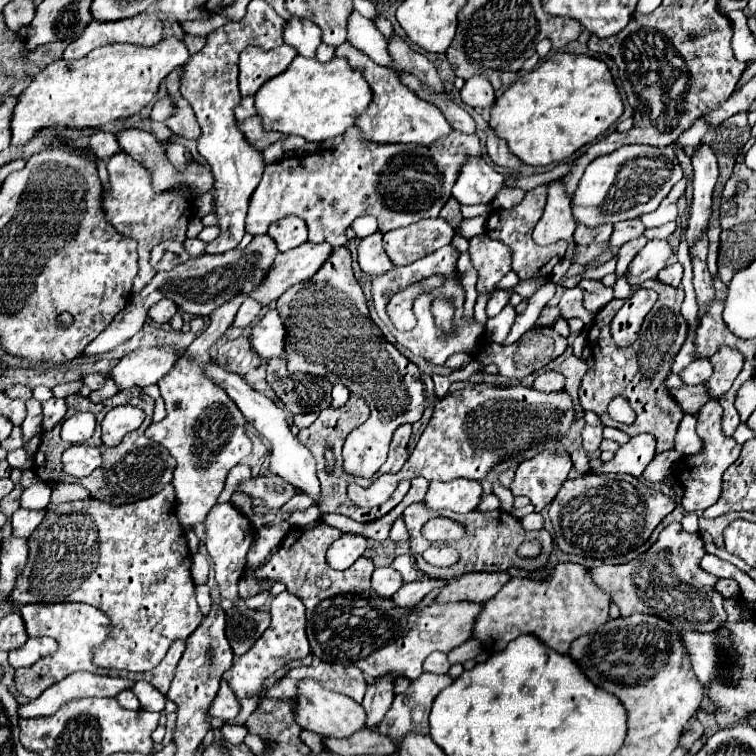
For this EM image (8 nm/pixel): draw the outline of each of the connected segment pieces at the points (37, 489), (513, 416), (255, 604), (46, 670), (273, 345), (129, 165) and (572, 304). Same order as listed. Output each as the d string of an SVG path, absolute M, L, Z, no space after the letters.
M34 483L22 493L22 507L24 509L46 509L50 503L50 485L48 483Z
M474 385L452 395L438 399L436 411L416 443L410 459L394 475L380 475L368 489L358 483L348 483L348 497L358 507L378 507L382 505L392 491L396 481L426 477L430 481L452 481L458 477L464 479L484 479L488 471L508 459L508 455L530 449L538 443L544 443L552 437L560 437L570 429L574 419L572 401L564 391L558 393L538 393L532 391L532 397L524 399L524 387L490 387Z
M266 589L266 591L262 591L260 595L254 595L254 597L248 597L245 600L246 607L250 609L262 609L262 607L266 607L268 605L268 601L272 599L272 595L270 595L270 591Z
M32 603L20 609L26 625L28 637L52 637L58 643L58 651L48 655L26 669L18 669L14 675L16 691L28 699L36 699L44 689L62 681L66 675L76 671L98 673L100 669L92 665L92 649L102 643L110 631L110 619L96 607L84 603Z
M270 309L256 327L252 327L252 349L262 357L262 359L272 359L280 357L284 353L284 337L286 329L280 319L278 309Z
M116 153L108 161L108 187L102 191L102 211L114 229L118 229L126 237L134 237L138 241L138 275L132 283L132 293L142 291L142 287L156 275L156 271L150 265L150 251L160 241L184 241L186 239L186 227L192 219L194 211L190 207L190 191L166 191L156 195L150 187L150 173L144 169L138 161L134 161L130 155Z
M578 287L574 289L566 289L562 299L560 299L560 311L564 315L564 319L570 319L570 317L578 317L582 319L584 323L592 323L594 315L588 313L584 307L582 307L582 291Z

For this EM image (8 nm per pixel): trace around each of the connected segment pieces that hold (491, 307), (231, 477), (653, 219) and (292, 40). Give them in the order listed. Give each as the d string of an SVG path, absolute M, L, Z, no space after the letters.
M498 291L490 301L488 301L488 307L486 307L486 315L488 317L494 317L494 315L498 315L502 309L504 309L504 305L510 301L510 295L508 295L508 291Z
M236 465L236 467L232 467L230 473L228 473L228 479L226 479L226 487L224 487L222 495L218 497L218 503L230 501L234 487L236 487L240 481L250 479L250 477L252 477L252 475L250 475L250 467L248 467L248 465Z
M684 176L680 183L676 183L676 185L674 185L674 189L670 191L670 195L660 203L660 207L658 207L656 211L646 213L646 215L642 215L642 217L640 217L640 221L644 223L644 227L646 227L646 229L660 227L660 225L664 225L664 223L668 223L668 221L674 221L674 219L678 217L676 201L678 201L678 197L684 193L686 183L687 178Z
M292 17L286 21L284 27L284 43L292 45L298 55L312 59L316 55L318 45L322 43L322 31L312 21Z

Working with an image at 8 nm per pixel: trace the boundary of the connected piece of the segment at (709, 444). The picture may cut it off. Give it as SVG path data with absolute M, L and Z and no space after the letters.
M708 401L702 405L702 409L698 411L698 423L696 423L696 433L698 437L704 441L704 451L698 455L690 455L684 457L676 469L676 481L684 487L684 495L682 495L682 507L686 511L704 511L706 507L710 507L714 501L718 501L720 497L720 485L722 485L722 473L738 459L740 455L740 445L732 439L722 435L720 429L720 421L722 421L722 407L718 401Z

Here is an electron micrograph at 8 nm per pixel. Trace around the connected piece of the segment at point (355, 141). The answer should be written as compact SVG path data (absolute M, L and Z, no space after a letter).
M350 127L344 133L344 141L334 151L286 157L278 163L268 165L260 185L254 191L254 199L250 199L246 231L252 235L262 235L272 223L294 215L306 223L310 243L330 243L332 247L338 247L346 243L346 227L350 227L350 223L362 215L374 215L378 219L380 233L406 227L424 217L438 217L440 209L450 199L450 191L456 183L460 165L470 157L480 157L480 143L476 135L462 135L460 131L452 131L450 135L446 135L446 139L438 139L438 143L432 143L428 147L404 143L378 145L372 141L362 141L360 129Z

